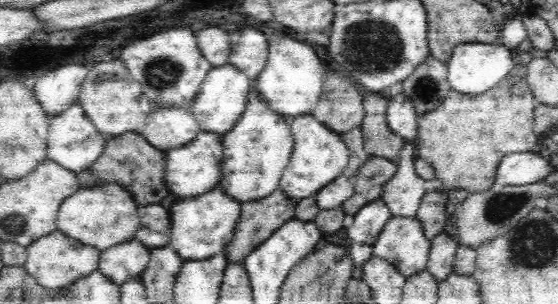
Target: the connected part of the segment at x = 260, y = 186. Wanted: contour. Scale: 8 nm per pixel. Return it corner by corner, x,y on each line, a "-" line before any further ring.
252,83
244,114
237,120
236,125
223,135
223,144
223,177
218,187
244,203
270,195
279,187
279,181
291,158
295,143
289,120
275,112
260,95
258,85

